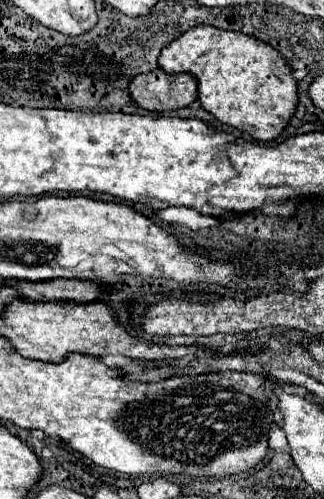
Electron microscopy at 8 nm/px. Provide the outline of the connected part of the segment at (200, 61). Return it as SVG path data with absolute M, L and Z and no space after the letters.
M195 25L171 41L159 55L159 67L169 73L191 73L197 79L197 99L217 121L269 143L281 135L297 107L297 81L279 53L255 37Z

